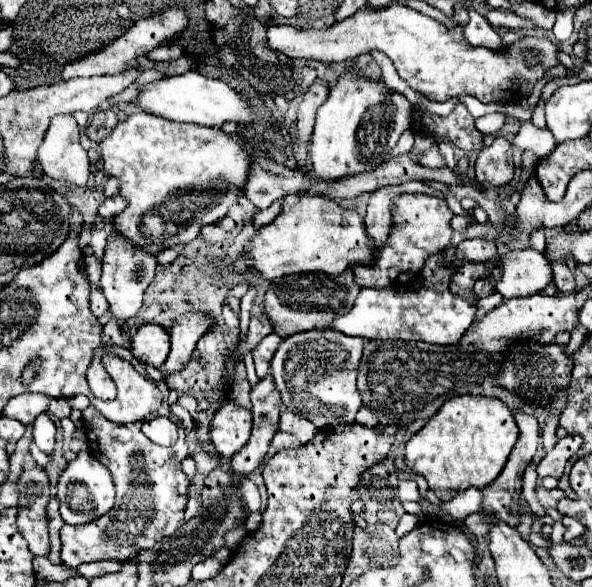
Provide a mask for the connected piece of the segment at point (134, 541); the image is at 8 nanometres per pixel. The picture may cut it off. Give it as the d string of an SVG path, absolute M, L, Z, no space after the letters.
M163 402L159 416L171 416L179 426L179 440L171 448L157 446L141 432L141 422L135 424L113 424L97 412L97 408L83 410L83 424L87 432L89 452L101 460L115 478L117 498L109 514L81 526L65 524L61 528L61 562L77 568L85 562L97 560L131 560L141 550L153 548L161 538L171 536L185 512L189 480L181 470L181 460L189 454L185 432L181 422L171 414L167 402Z

